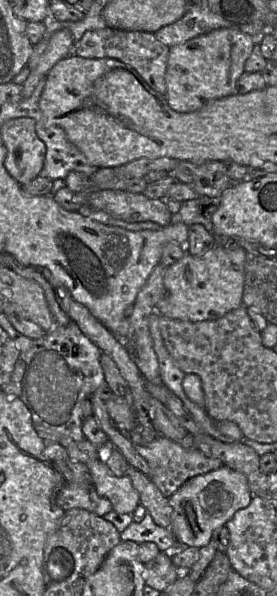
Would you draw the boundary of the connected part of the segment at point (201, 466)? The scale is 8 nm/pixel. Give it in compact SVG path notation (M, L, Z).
M139 428L129 432L131 442L136 452L147 461L150 467L150 479L167 499L189 479L223 466L221 460L208 458L197 448L184 448L164 436L158 436L153 442L148 443L142 439Z

